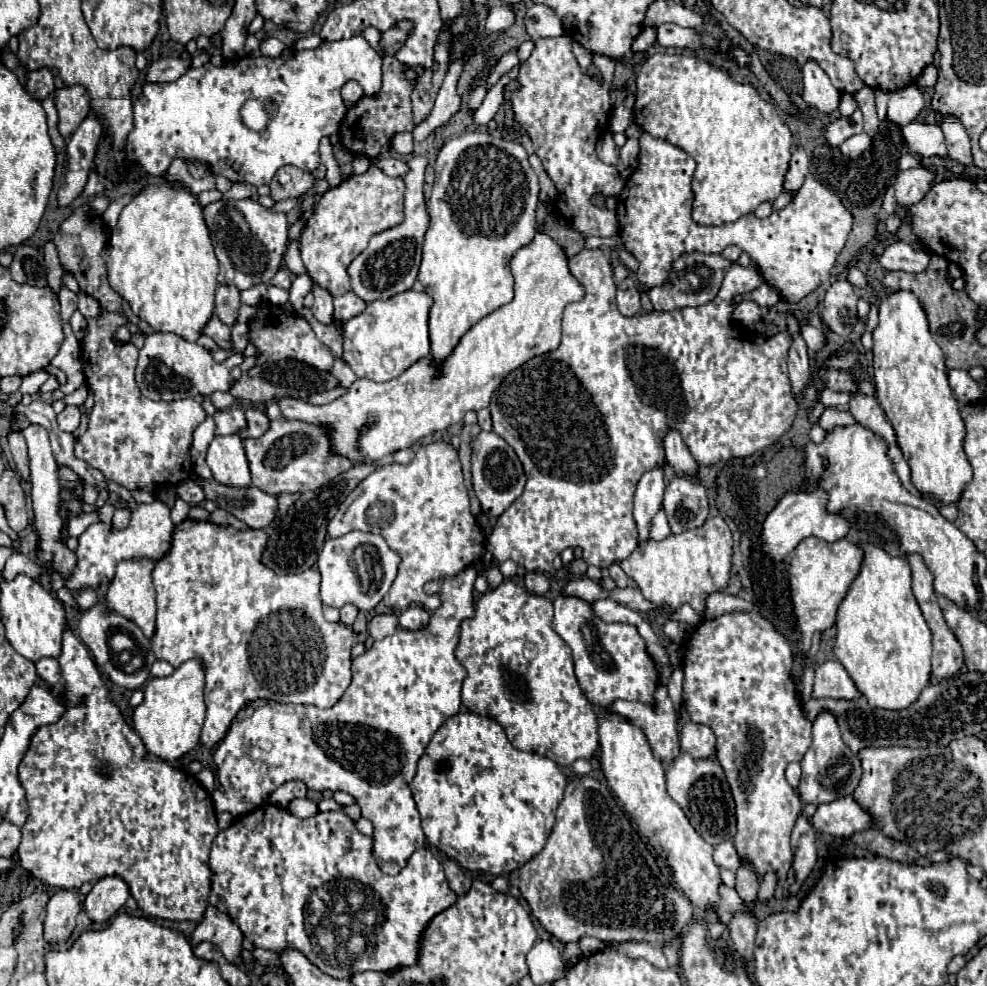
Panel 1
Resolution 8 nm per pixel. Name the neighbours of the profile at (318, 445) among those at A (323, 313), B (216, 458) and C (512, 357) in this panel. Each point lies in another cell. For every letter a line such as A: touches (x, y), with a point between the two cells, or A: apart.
A: apart
B: touches (247, 461)
C: touches (326, 437)

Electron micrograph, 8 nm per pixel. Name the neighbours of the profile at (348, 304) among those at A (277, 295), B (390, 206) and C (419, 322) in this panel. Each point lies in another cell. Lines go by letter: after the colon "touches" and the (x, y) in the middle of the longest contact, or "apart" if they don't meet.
A: apart
B: touches (343, 293)
C: touches (356, 315)

